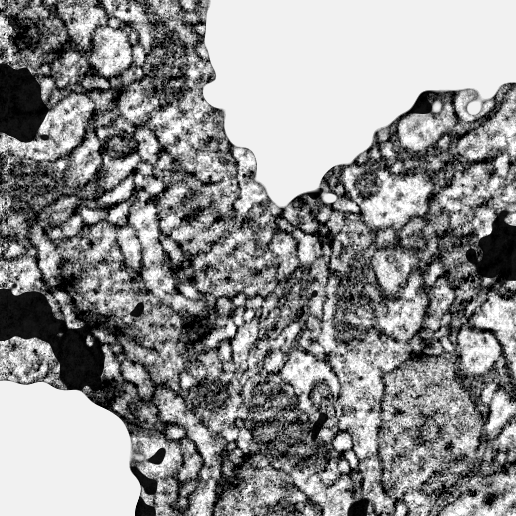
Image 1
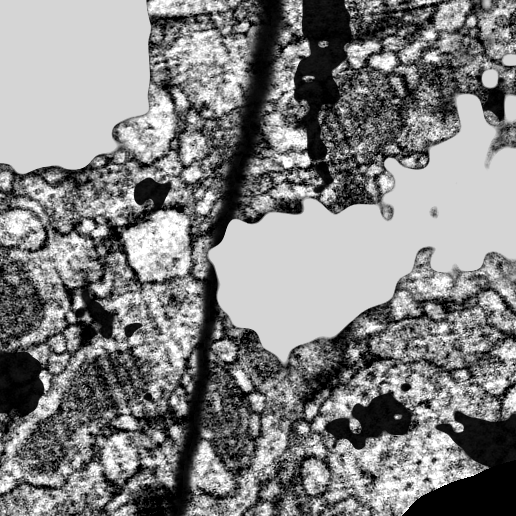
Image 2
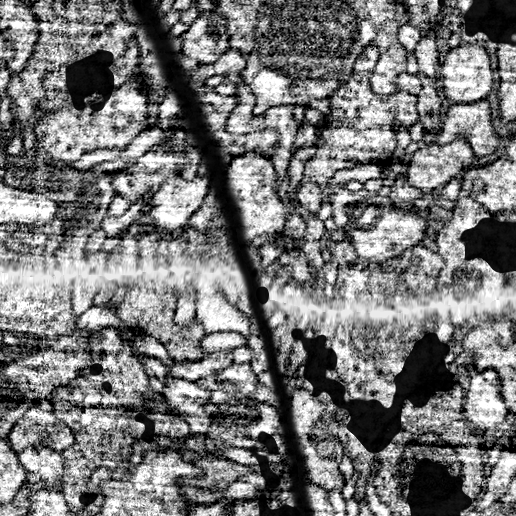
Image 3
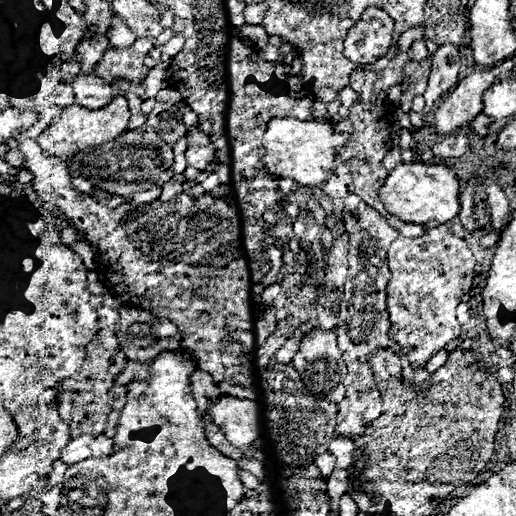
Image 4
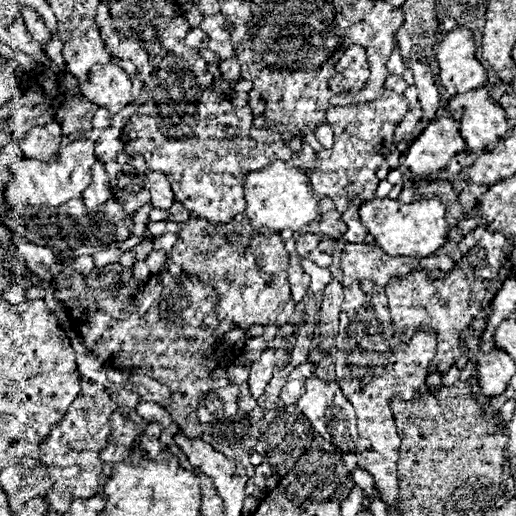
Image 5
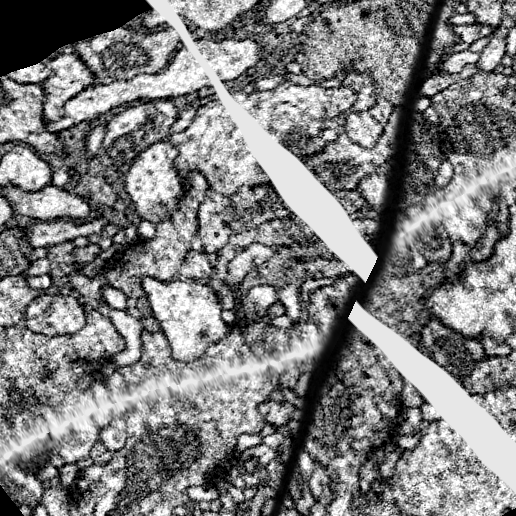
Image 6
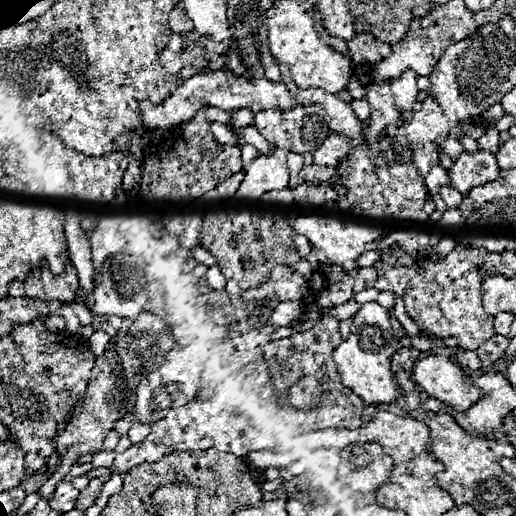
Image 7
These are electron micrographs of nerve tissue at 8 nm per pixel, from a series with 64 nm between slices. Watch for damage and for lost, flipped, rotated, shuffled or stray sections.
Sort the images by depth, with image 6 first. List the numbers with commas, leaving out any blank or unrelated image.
6, 4, 2, 5, 1, 7, 3

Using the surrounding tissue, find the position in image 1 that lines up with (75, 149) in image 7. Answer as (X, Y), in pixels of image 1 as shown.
(46, 370)

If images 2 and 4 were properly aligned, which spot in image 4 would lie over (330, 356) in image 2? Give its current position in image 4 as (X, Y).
(123, 286)

